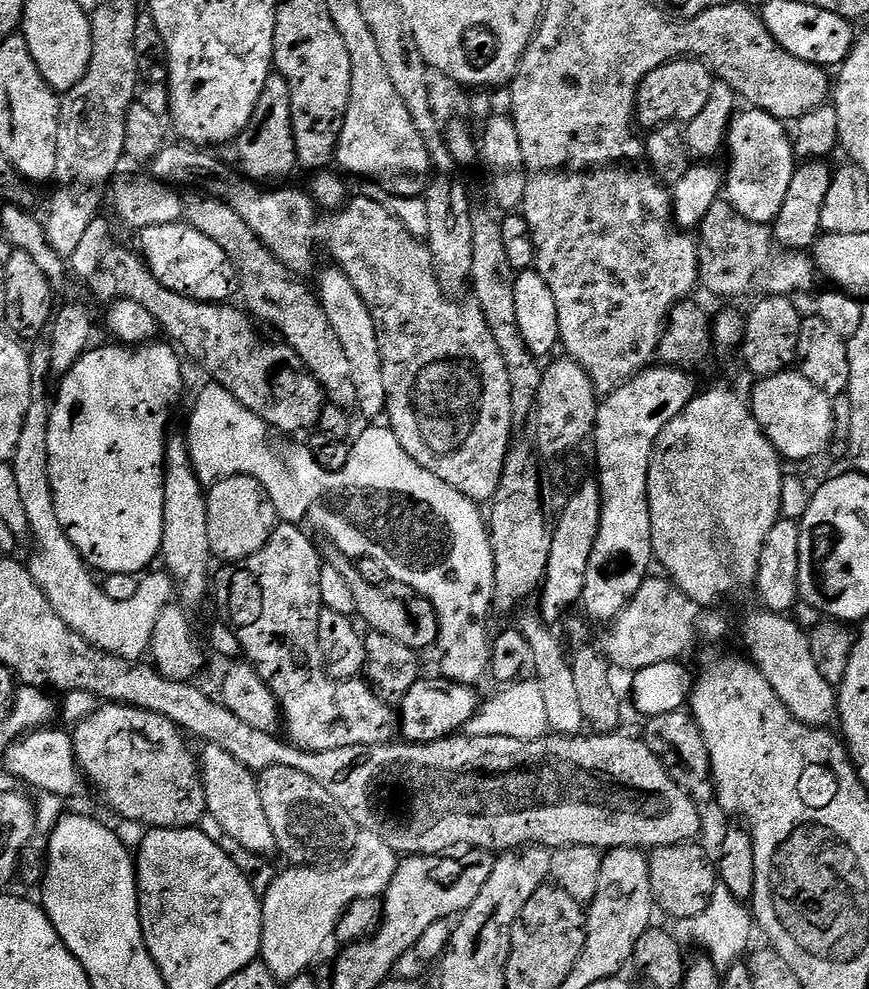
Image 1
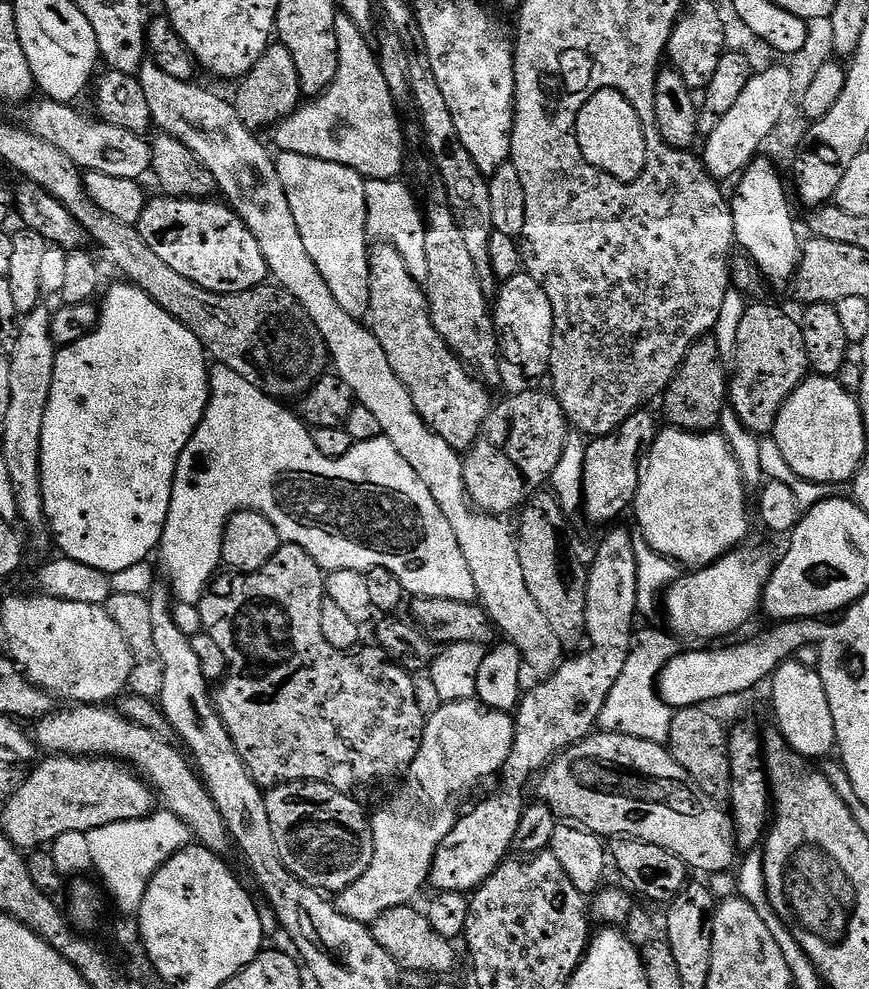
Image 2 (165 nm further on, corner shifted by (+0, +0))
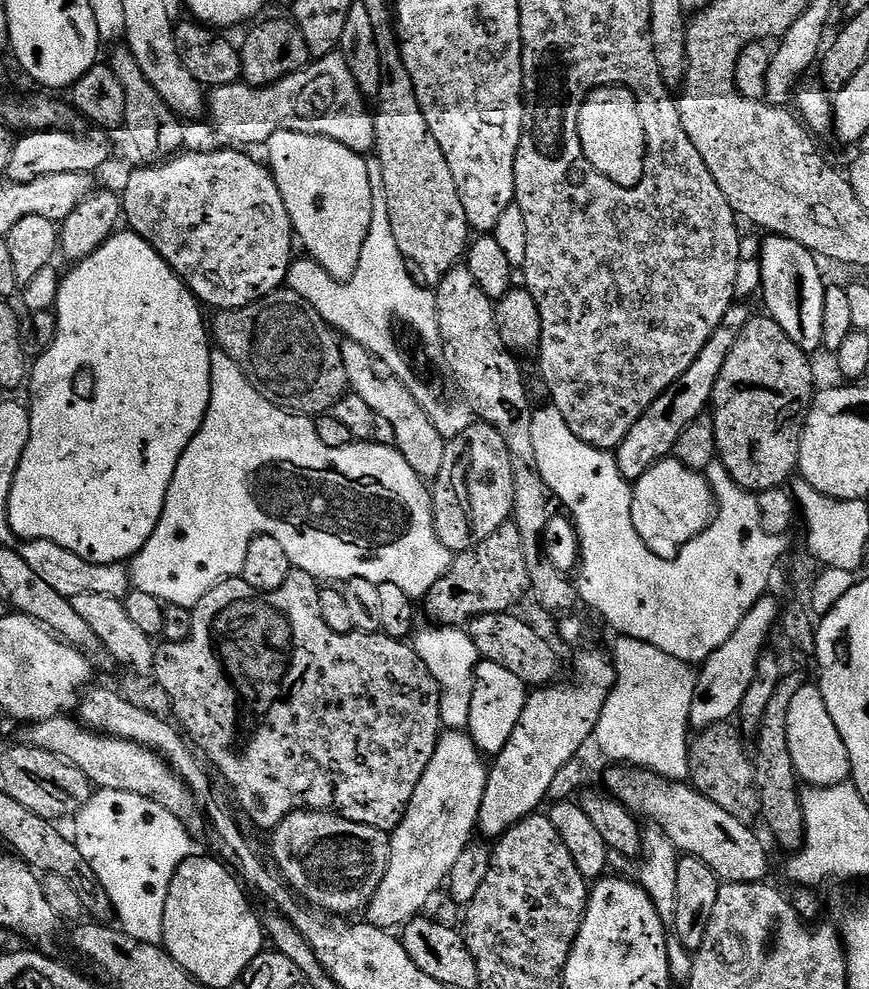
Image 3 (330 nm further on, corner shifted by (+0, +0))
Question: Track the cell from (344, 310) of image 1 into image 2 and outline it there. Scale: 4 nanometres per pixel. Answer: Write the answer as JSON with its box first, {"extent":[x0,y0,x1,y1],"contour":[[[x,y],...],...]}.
{"extent":[275,152,370,321],"contour":[[[280,152],[275,161],[278,178],[282,178],[282,190],[286,190],[286,198],[290,198],[294,222],[306,245],[306,254],[314,258],[314,266],[318,266],[322,278],[326,278],[326,286],[330,286],[330,294],[334,294],[338,306],[342,306],[342,310],[346,310],[346,314],[350,314],[355,320],[363,321],[370,310],[370,237],[364,177],[341,164],[306,158],[293,152]]]}

